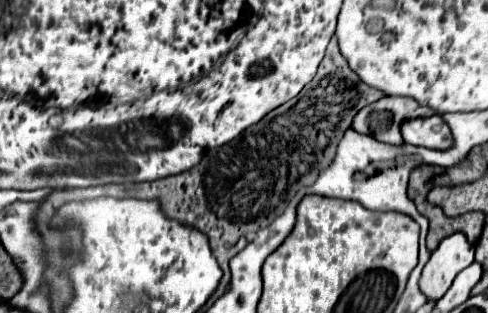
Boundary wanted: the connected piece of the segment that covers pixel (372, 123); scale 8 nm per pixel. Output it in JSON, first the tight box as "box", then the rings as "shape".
{"box":[354,97,440,145],"shape":[[[384,97],[364,107],[354,117],[354,129],[382,143],[404,145],[402,135],[400,135],[402,121],[408,121],[414,117],[432,117],[432,115],[440,115],[440,113],[418,105],[410,97]]]}

